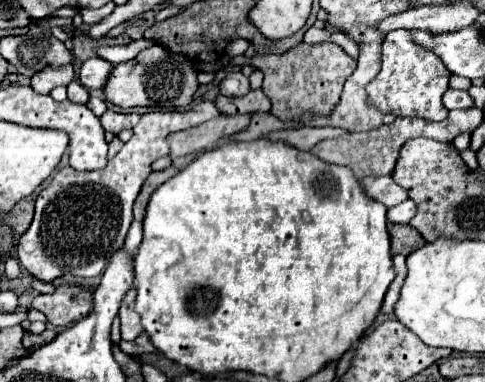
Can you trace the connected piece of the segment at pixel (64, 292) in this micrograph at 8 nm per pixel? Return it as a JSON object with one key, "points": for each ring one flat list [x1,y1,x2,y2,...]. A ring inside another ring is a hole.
{"points":[[59,284,57,292,49,296,39,294,31,302,31,308,41,310,53,326,65,328,89,314,89,310,93,308,93,296,81,286]]}

